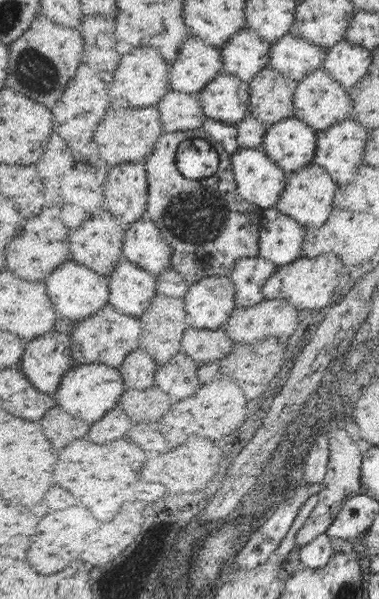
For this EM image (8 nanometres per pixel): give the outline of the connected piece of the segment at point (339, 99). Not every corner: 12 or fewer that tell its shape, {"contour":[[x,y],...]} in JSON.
{"contour":[[321,68],[298,83],[294,118],[319,131],[353,101]]}

